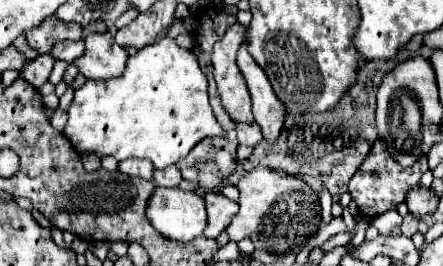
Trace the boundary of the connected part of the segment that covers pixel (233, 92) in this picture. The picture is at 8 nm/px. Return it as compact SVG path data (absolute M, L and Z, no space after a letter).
M235 23L221 41L215 43L213 49L213 69L215 69L215 83L219 91L219 99L223 109L229 113L233 121L249 123L253 125L251 115L251 97L247 83L243 81L243 75L235 63L237 49L245 39L245 27Z

